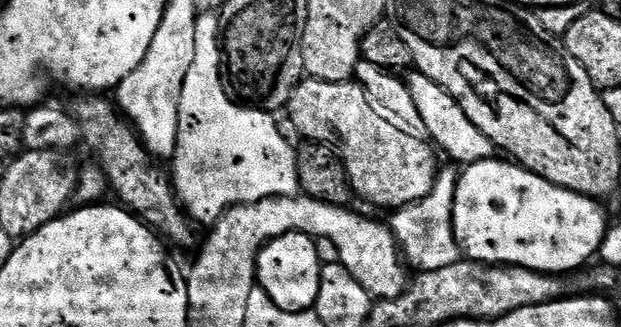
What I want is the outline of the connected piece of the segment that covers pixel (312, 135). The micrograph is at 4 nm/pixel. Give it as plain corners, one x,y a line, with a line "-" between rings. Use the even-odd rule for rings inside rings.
305,79
288,100
287,113
301,138
321,141
339,153
357,198
365,197
380,209
395,211
404,205
413,205
434,187
438,164
433,146
423,137
398,131
398,127
386,123
386,119
370,107
366,91
355,80
330,83

